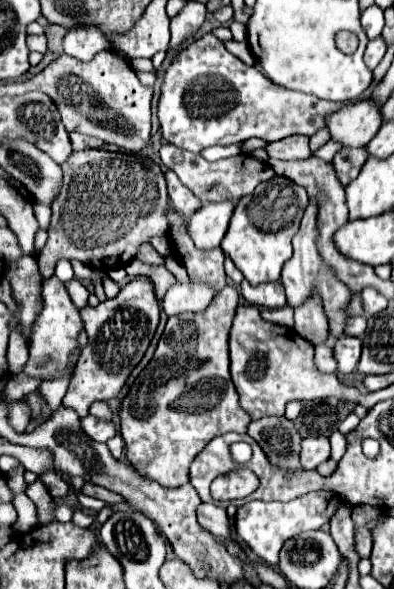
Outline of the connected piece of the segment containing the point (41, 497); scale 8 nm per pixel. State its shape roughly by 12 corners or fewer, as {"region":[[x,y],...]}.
{"region":[[40,480],[26,488],[40,524],[54,522],[54,500]]}

